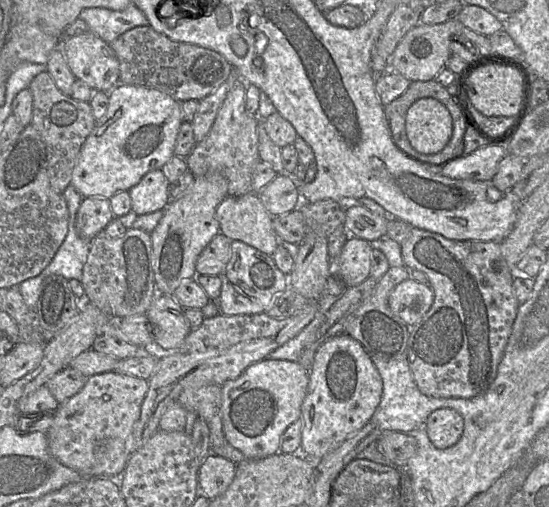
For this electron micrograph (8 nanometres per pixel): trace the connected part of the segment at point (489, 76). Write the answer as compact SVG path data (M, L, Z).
M484 65L467 78L470 109L485 116L513 116L523 91L521 75L513 68Z

